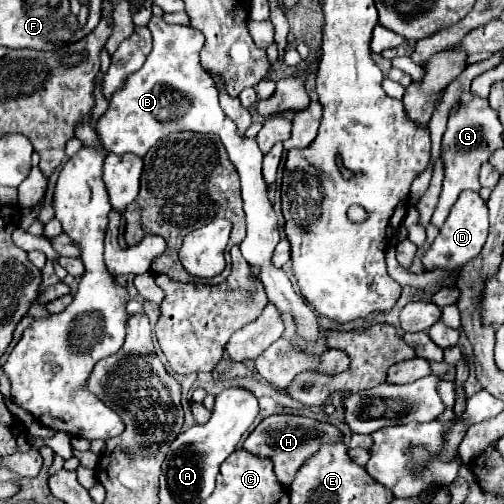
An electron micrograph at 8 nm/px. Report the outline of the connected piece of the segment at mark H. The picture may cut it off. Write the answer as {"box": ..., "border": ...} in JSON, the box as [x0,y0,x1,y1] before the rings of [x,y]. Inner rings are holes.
{"box":[243,413,343,489],"border":[[[281,413],[281,415],[265,417],[251,431],[251,435],[243,441],[243,449],[257,455],[257,457],[271,459],[275,465],[275,475],[277,475],[281,487],[289,489],[291,479],[295,479],[295,471],[299,471],[299,467],[307,461],[307,457],[315,455],[315,451],[319,451],[319,447],[323,443],[341,443],[341,441],[343,441],[343,433],[329,423],[321,423],[321,421],[299,417],[299,415]]]}

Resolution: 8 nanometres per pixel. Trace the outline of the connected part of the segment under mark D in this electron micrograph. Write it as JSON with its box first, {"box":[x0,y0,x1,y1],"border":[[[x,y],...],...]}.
{"box":[421,191,489,271],"border":[[[463,191],[455,205],[449,211],[449,217],[445,219],[437,239],[429,245],[429,249],[421,257],[421,265],[425,271],[429,269],[445,269],[445,271],[457,271],[461,269],[467,261],[477,257],[483,249],[483,243],[489,233],[489,223],[487,223],[487,205],[475,191]]]}

